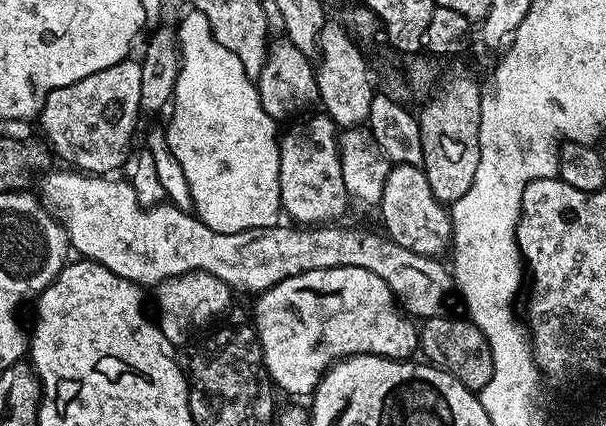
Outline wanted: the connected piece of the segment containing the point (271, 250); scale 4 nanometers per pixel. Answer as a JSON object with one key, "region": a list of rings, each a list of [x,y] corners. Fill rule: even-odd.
{"region":[[[79,170],[54,171],[49,171],[43,177],[45,180],[40,184],[38,195],[44,201],[45,209],[50,210],[51,215],[64,225],[71,251],[83,259],[106,266],[106,270],[126,278],[132,284],[159,286],[163,280],[187,272],[209,272],[214,274],[214,278],[226,282],[228,287],[237,293],[259,294],[270,286],[291,276],[302,274],[306,270],[362,266],[362,270],[378,274],[378,278],[382,278],[382,282],[390,286],[392,295],[396,297],[396,303],[409,317],[420,316],[421,321],[441,315],[443,308],[440,307],[443,306],[448,291],[451,293],[454,288],[449,265],[443,259],[414,254],[414,250],[406,250],[406,246],[398,246],[382,234],[374,236],[358,228],[336,228],[340,226],[291,226],[292,228],[277,226],[242,230],[238,234],[222,234],[218,230],[210,230],[210,226],[206,226],[197,215],[184,212],[167,202],[151,206],[141,204],[138,194],[134,194],[132,185],[127,179],[112,180],[116,178],[109,178],[104,174],[85,174]]]}

